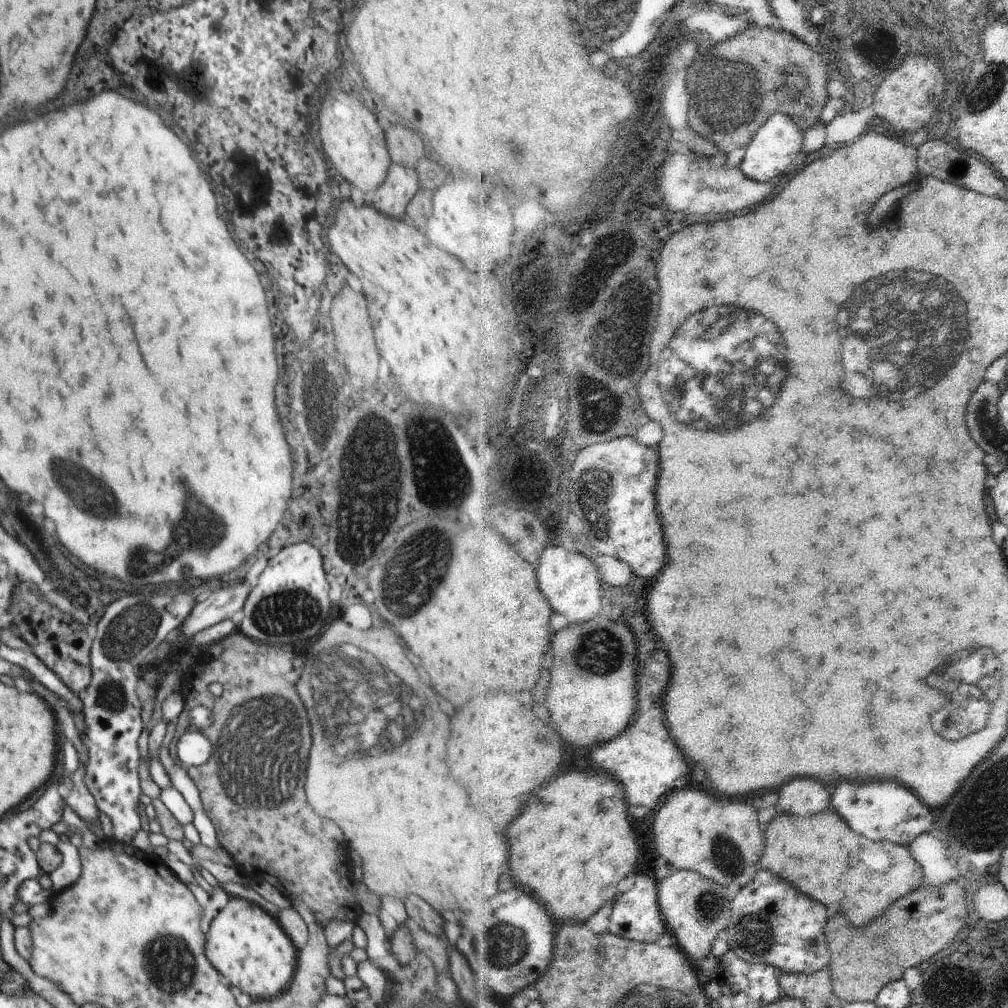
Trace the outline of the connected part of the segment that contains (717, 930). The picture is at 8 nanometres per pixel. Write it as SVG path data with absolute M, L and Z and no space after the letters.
M681 870L660 882L660 888L663 914L676 936L675 942L692 957L696 966L702 964L731 925L733 902L743 889L742 884L734 882L732 886L722 886L700 872Z

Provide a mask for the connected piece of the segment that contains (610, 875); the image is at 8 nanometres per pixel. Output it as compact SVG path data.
M570 772L552 780L550 786L536 790L528 810L512 824L512 862L514 874L522 886L540 894L540 902L556 916L559 924L592 920L608 900L620 894L620 882L632 874L640 860L640 844L630 820L630 803L624 783L612 774Z

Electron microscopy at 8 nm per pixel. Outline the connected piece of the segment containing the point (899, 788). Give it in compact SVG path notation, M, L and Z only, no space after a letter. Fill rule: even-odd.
M846 782L838 786L832 800L832 808L840 810L840 814L848 818L850 826L862 832L864 836L872 840L892 840L909 847L927 833L934 822L932 812L924 804L920 804L918 796L898 782Z

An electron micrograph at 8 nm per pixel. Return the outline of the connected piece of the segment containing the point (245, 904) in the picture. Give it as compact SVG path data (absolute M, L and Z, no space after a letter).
M230 896L204 934L204 948L225 983L246 992L254 1001L270 1000L287 988L297 963L297 949L277 918L258 904Z

